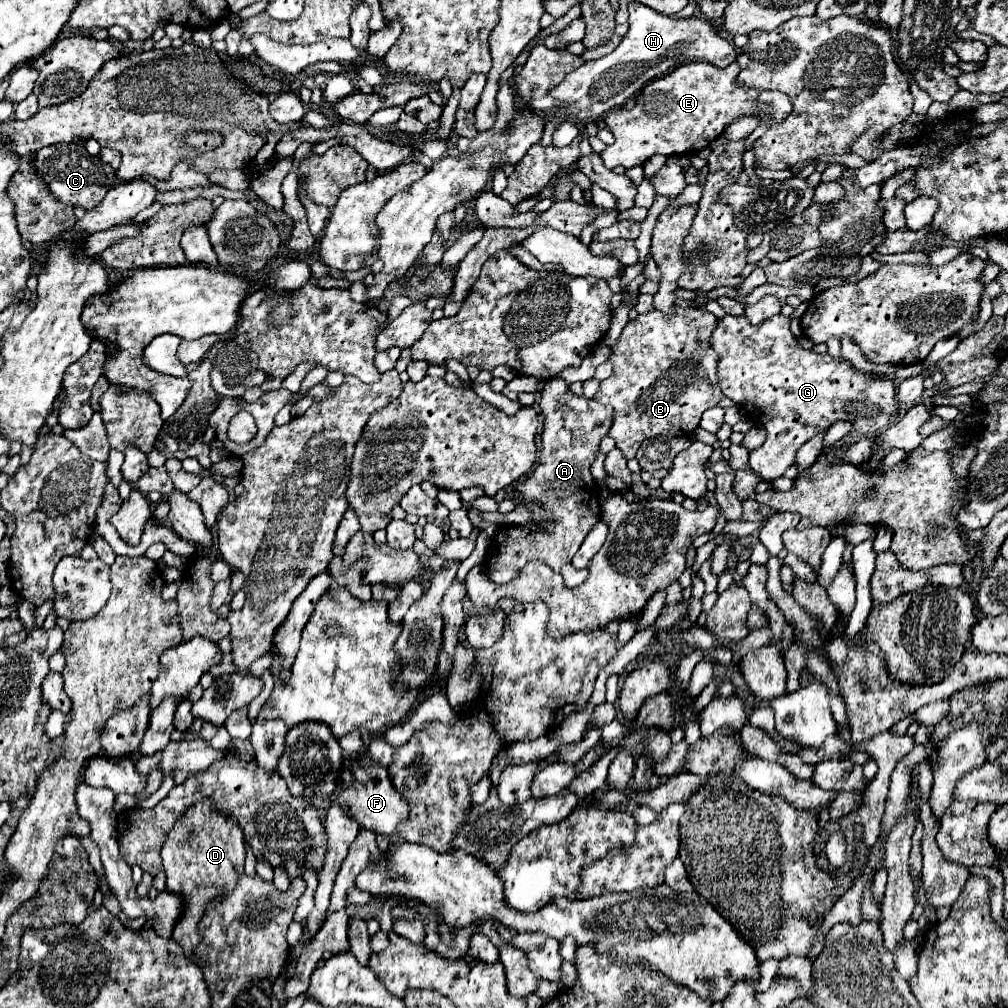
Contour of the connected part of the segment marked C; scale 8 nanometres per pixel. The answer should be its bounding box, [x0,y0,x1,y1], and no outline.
[32,143,114,209]

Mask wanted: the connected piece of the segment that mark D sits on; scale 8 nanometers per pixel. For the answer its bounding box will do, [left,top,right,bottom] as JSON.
[162,799,246,965]

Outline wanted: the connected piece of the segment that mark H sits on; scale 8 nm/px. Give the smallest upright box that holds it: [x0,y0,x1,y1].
[552,3,738,123]

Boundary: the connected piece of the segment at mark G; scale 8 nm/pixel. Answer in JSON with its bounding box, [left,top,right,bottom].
[710,315,900,481]

